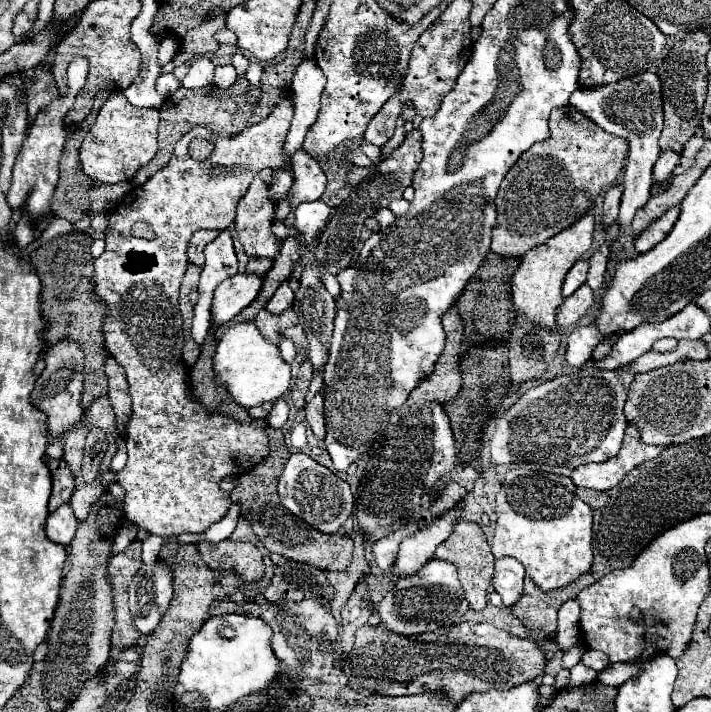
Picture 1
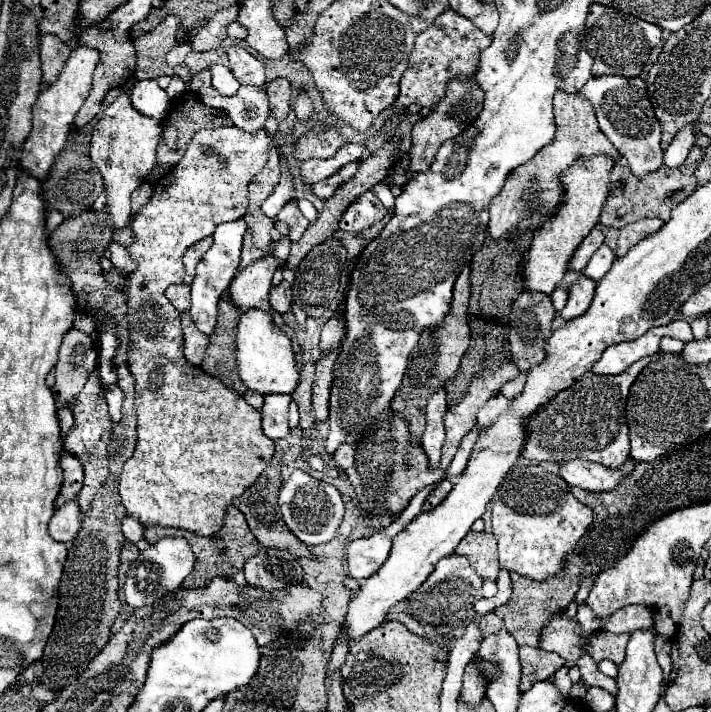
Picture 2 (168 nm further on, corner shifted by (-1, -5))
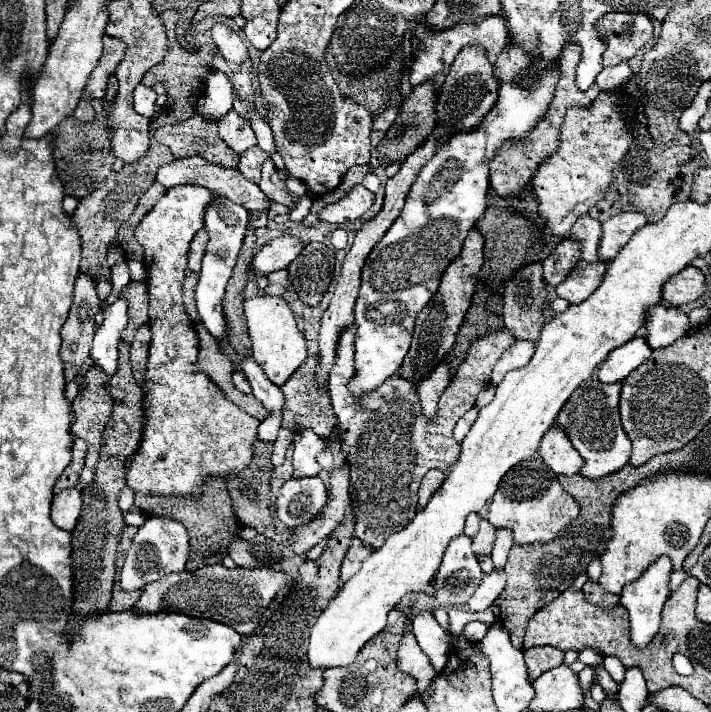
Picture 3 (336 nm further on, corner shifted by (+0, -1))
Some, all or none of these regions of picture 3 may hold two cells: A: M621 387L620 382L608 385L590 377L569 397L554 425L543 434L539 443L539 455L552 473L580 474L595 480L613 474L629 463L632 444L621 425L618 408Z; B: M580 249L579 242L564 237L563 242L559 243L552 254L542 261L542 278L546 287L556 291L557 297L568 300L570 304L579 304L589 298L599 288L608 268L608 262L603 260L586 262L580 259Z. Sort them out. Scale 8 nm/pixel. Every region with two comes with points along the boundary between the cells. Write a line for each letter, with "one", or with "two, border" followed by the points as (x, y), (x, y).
A: two, border (554, 425), (557, 425), (566, 433), (570, 443), (582, 458), (583, 466), (579, 473)
B: two, border (580, 259), (567, 275), (552, 289)

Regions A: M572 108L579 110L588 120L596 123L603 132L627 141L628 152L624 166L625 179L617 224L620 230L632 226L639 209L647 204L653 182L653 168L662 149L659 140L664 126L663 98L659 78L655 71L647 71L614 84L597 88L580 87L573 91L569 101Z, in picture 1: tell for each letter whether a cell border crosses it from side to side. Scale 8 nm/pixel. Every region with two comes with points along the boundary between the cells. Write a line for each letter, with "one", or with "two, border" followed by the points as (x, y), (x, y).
A: one

